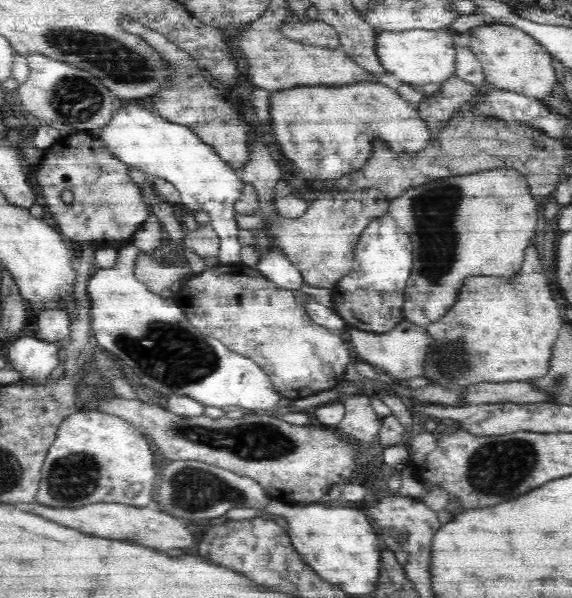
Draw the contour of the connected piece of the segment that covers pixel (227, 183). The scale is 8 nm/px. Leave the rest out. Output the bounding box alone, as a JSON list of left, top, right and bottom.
[97,108,245,264]

